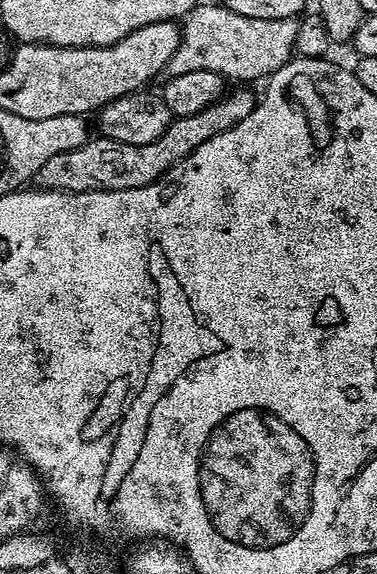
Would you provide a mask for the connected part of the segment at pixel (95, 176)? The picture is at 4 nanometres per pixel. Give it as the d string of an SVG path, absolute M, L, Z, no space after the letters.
M236 87L230 95L219 97L214 103L202 107L198 115L177 117L166 127L166 131L154 143L145 145L127 145L118 143L100 135L90 139L82 147L74 151L62 151L62 155L53 155L45 165L38 167L34 181L42 189L61 189L67 193L85 193L86 191L126 191L134 187L146 187L171 174L172 169L190 155L190 151L198 151L206 139L214 139L214 135L222 135L222 131L230 131L250 111L254 111L258 97L248 87Z

